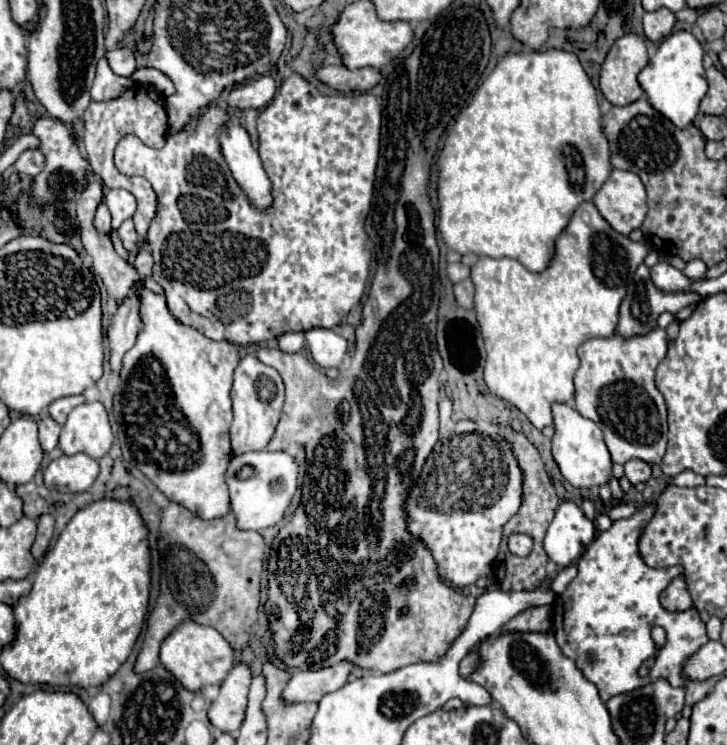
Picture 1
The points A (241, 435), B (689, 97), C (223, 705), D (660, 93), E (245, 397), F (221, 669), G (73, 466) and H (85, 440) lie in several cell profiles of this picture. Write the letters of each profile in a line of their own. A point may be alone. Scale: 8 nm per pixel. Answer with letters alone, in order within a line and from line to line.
A E
B D
C
F
G
H

